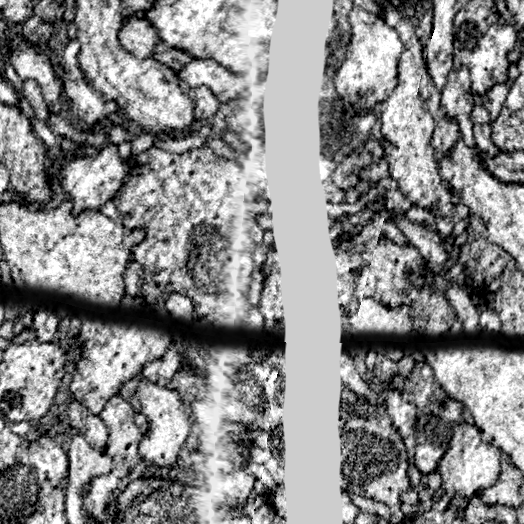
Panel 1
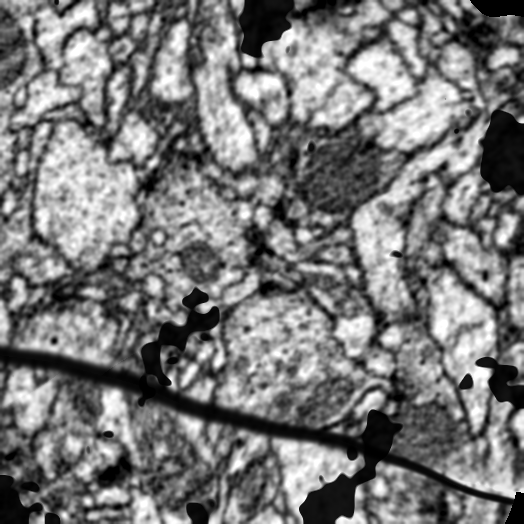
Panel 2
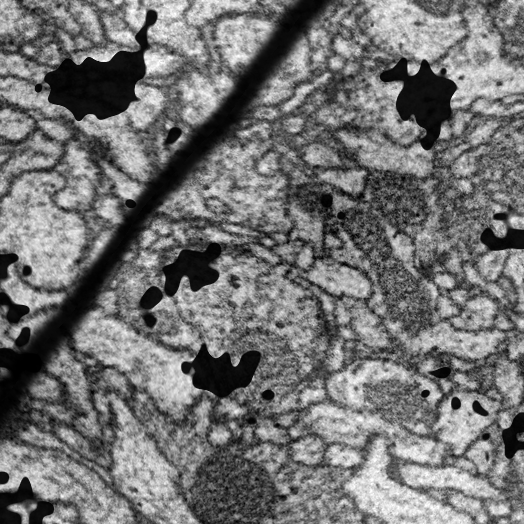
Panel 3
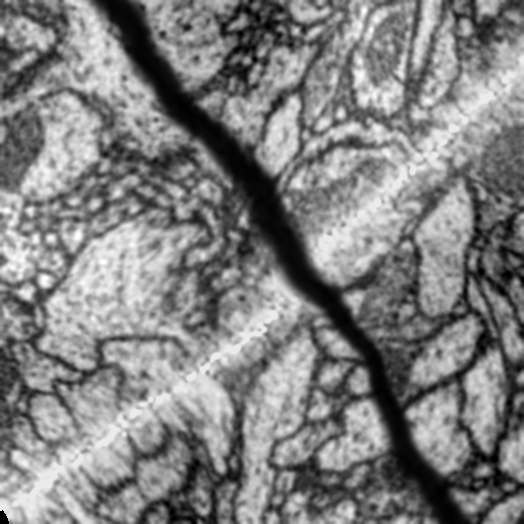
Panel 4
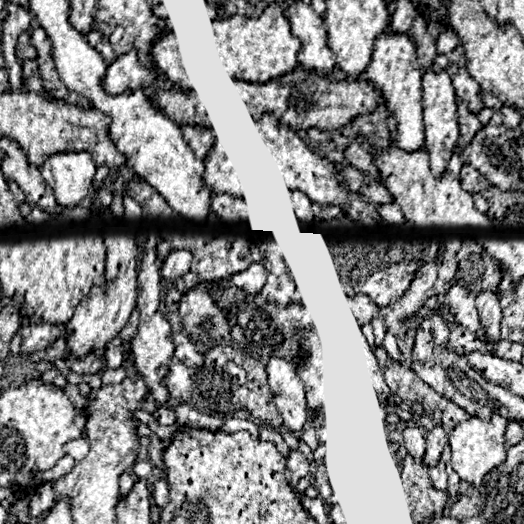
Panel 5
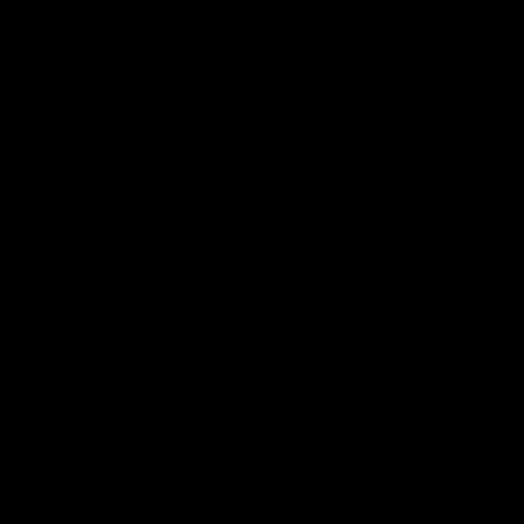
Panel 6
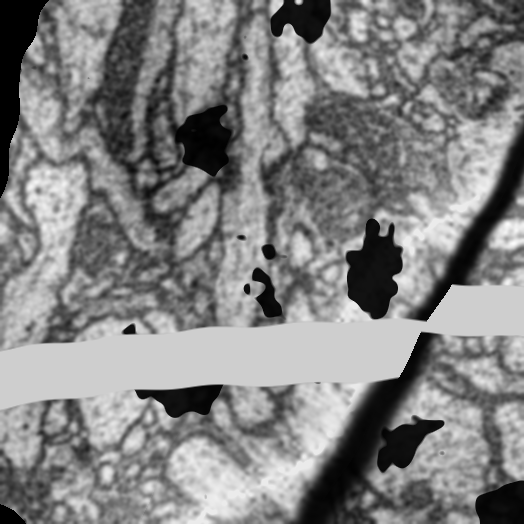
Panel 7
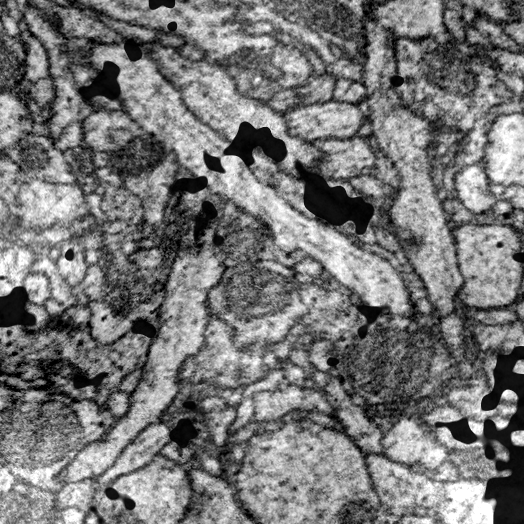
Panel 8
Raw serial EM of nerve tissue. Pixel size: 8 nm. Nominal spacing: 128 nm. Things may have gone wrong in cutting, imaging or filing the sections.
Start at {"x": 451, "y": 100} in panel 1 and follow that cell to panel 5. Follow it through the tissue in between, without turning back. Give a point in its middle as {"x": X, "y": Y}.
{"x": 440, "y": 111}

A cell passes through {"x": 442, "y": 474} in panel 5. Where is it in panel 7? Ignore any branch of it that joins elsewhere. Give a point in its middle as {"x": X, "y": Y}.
{"x": 384, "y": 7}

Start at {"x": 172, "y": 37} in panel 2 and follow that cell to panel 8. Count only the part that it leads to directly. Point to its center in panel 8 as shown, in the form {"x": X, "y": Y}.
{"x": 407, "y": 442}

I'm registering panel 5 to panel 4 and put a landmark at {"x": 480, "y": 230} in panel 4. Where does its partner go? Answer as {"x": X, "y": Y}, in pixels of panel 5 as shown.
{"x": 470, "y": 174}

